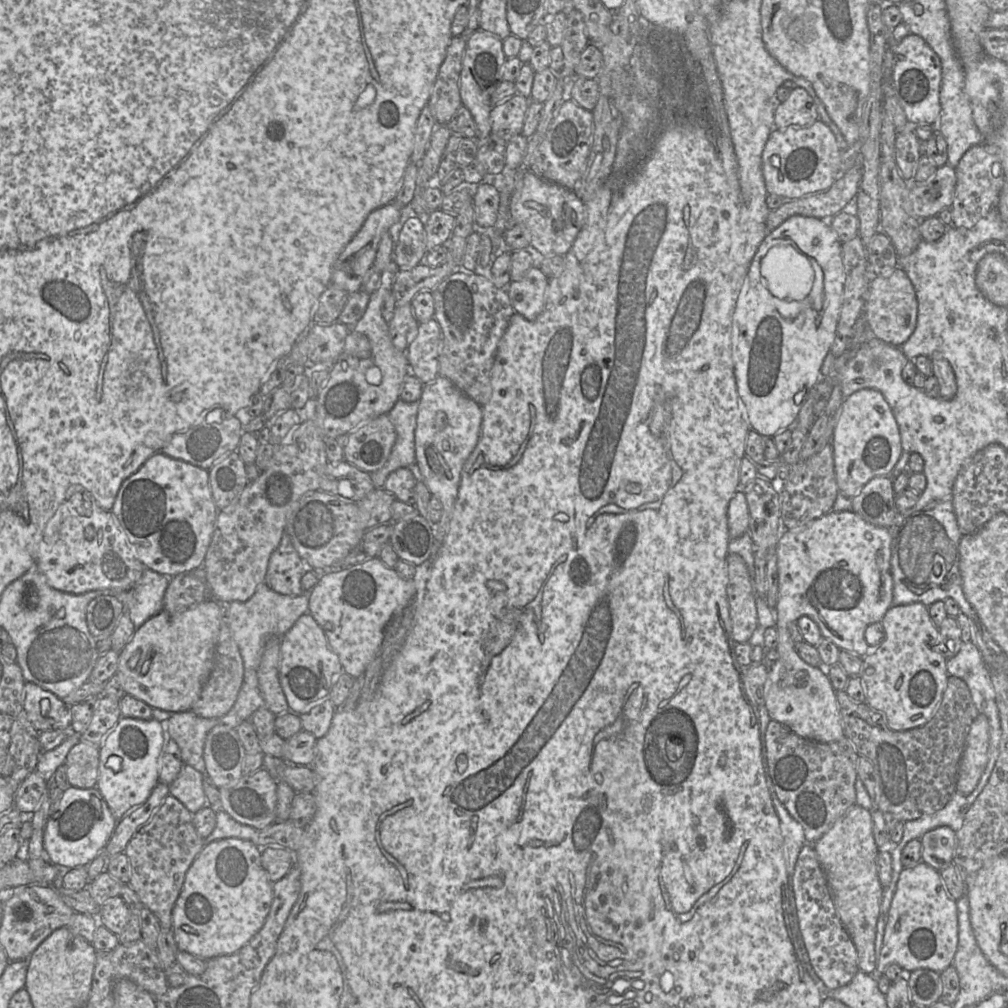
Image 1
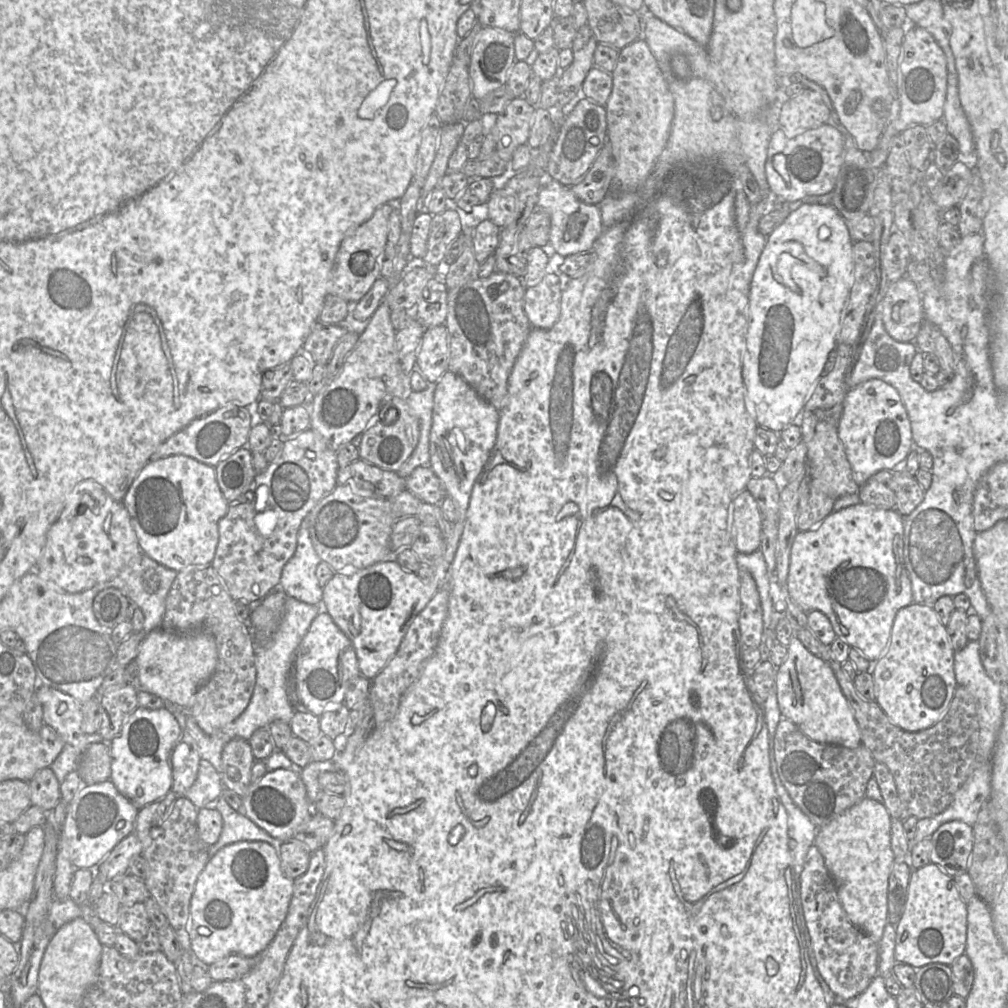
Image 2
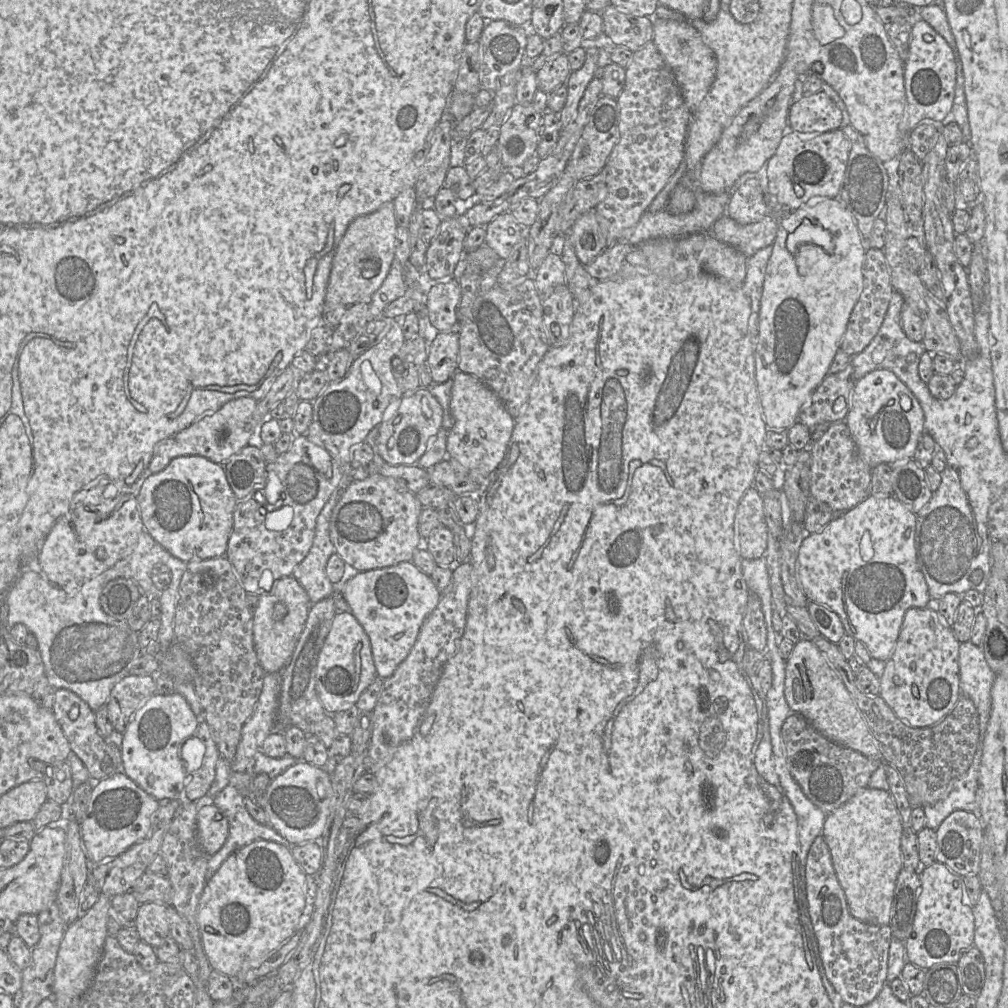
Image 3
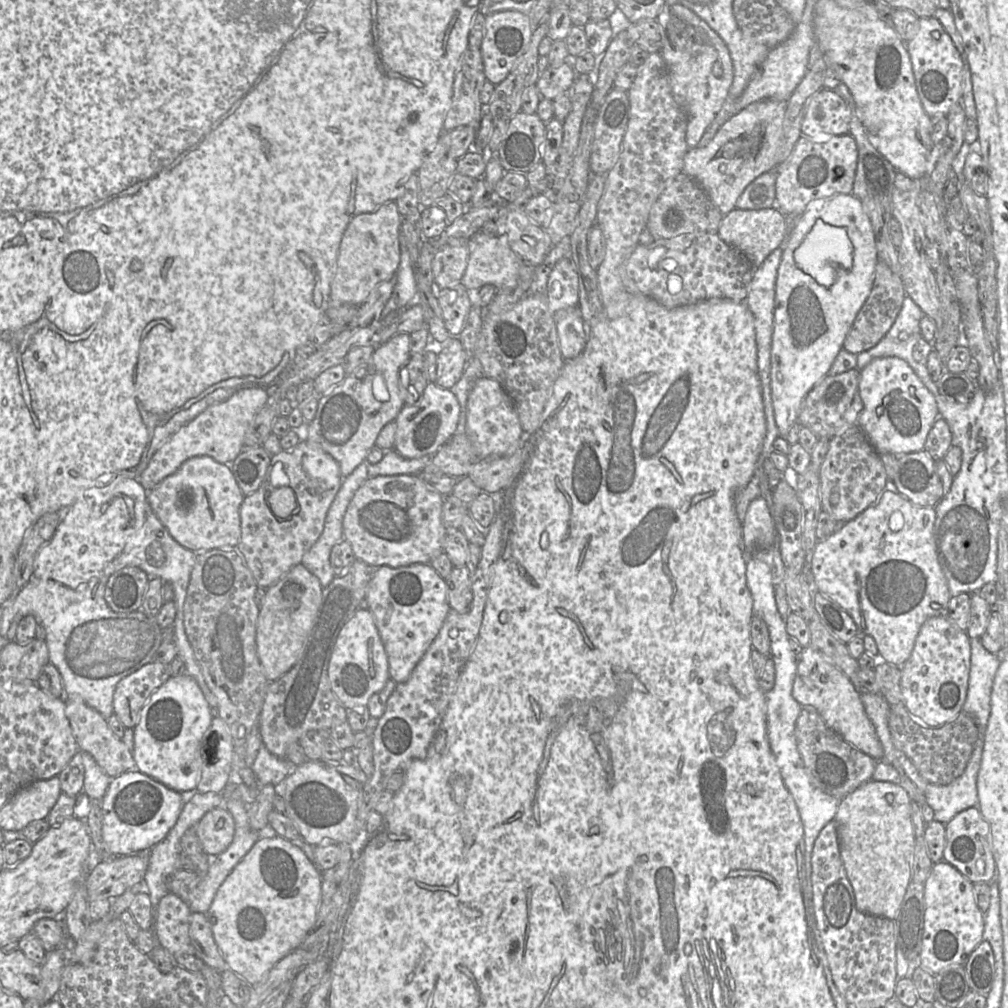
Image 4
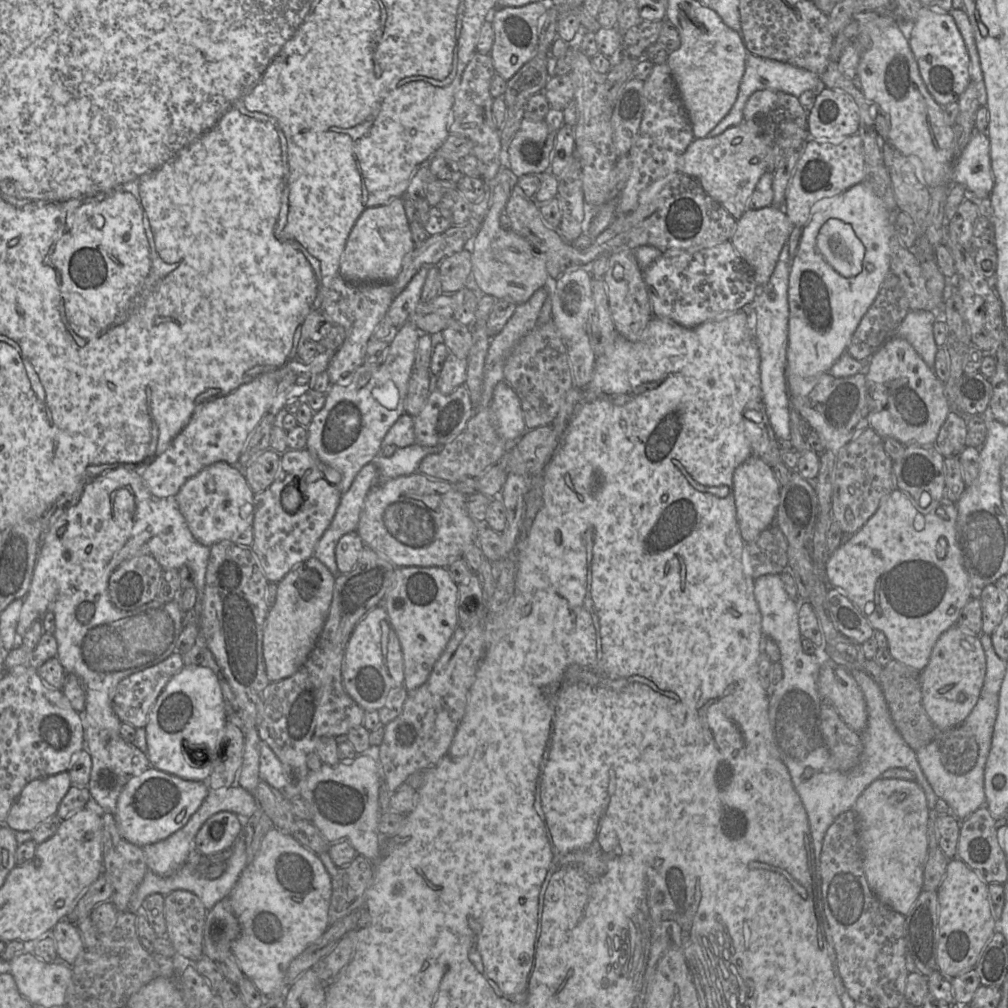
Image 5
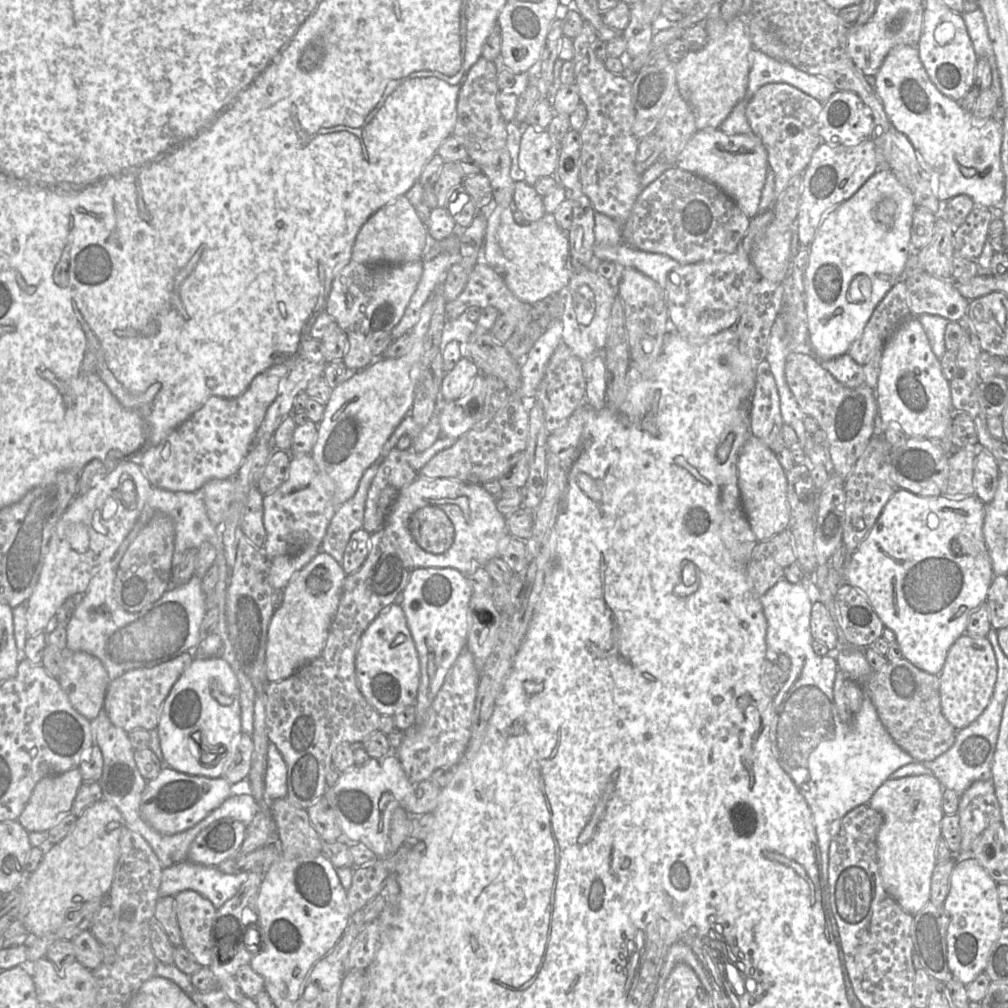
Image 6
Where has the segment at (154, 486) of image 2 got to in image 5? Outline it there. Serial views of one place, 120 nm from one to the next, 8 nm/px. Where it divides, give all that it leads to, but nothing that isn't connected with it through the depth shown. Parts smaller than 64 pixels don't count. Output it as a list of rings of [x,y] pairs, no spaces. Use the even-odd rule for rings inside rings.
[[[215,462],[189,478],[175,495],[189,530],[201,544],[211,547],[229,541],[243,547],[253,542],[254,493],[237,465]]]

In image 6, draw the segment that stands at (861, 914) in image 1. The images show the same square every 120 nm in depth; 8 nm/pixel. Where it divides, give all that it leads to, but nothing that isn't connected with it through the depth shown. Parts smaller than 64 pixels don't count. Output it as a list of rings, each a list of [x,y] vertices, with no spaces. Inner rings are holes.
[[[933,774],[904,776],[887,779],[872,795],[868,804],[882,814],[883,823],[877,835],[878,866],[883,886],[902,909],[915,915],[930,901],[933,870],[937,864],[936,847],[941,836],[944,787]]]

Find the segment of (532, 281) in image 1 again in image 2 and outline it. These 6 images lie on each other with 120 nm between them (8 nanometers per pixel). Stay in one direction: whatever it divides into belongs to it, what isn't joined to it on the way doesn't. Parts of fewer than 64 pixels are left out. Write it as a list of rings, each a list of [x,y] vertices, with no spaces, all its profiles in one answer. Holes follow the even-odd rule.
[[[548,272],[535,286],[525,286],[524,312],[531,327],[552,328],[561,316],[563,296],[564,286],[557,272]]]

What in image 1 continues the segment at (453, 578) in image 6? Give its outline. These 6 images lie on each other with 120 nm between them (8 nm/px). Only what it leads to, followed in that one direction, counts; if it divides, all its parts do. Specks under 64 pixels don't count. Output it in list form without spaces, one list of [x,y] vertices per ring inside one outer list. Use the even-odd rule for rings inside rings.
[[[370,558],[360,564],[356,564],[339,572],[321,574],[316,586],[311,591],[307,592],[309,592],[308,613],[312,615],[314,620],[321,627],[327,638],[329,646],[338,655],[340,663],[343,667],[343,672],[356,678],[361,677],[364,674],[370,662],[376,657],[378,653],[381,652],[386,627],[395,619],[396,616],[402,616],[404,609],[409,604],[412,604],[417,594],[417,588],[415,582],[412,579],[401,578],[393,568],[386,566],[379,558]]]

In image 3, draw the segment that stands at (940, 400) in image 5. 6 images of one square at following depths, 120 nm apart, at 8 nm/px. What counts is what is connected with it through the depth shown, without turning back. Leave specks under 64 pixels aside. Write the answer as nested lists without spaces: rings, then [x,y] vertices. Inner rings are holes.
[[[886,369],[874,370],[858,380],[854,386],[851,408],[844,420],[864,462],[873,469],[881,463],[899,466],[901,461],[912,459],[919,439],[924,433],[924,413],[913,393]]]

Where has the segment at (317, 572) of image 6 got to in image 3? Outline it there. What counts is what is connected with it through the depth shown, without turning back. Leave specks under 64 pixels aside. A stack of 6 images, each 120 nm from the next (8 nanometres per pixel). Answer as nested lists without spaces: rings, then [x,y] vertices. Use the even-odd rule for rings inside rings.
[[[292,575],[276,580],[270,591],[259,596],[258,606],[253,612],[253,641],[265,673],[279,672],[289,664],[311,605],[306,591]]]

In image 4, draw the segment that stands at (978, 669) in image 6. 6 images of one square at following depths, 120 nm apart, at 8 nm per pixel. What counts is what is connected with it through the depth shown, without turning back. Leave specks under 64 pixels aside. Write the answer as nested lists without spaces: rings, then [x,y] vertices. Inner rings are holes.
[[[945,616],[932,617],[921,626],[909,659],[900,667],[903,704],[912,717],[925,726],[937,728],[953,721],[963,709],[966,700],[971,647],[966,632],[958,629]]]

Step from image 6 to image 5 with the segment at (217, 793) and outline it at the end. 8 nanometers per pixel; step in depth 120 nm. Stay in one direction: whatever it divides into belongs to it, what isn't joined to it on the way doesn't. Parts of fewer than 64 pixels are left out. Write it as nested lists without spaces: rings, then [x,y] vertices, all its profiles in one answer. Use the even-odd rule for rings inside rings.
[[[150,767],[139,776],[129,777],[122,789],[114,818],[121,836],[139,847],[159,842],[181,829],[209,793],[205,782],[188,781]]]

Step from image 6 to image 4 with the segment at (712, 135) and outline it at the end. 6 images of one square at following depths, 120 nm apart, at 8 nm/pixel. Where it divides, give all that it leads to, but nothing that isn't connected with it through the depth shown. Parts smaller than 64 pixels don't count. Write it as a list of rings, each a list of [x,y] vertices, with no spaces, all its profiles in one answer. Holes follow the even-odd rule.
[[[762,99],[731,116],[704,146],[688,149],[683,172],[696,180],[725,215],[736,208],[745,188],[764,172],[779,164],[786,101]]]

